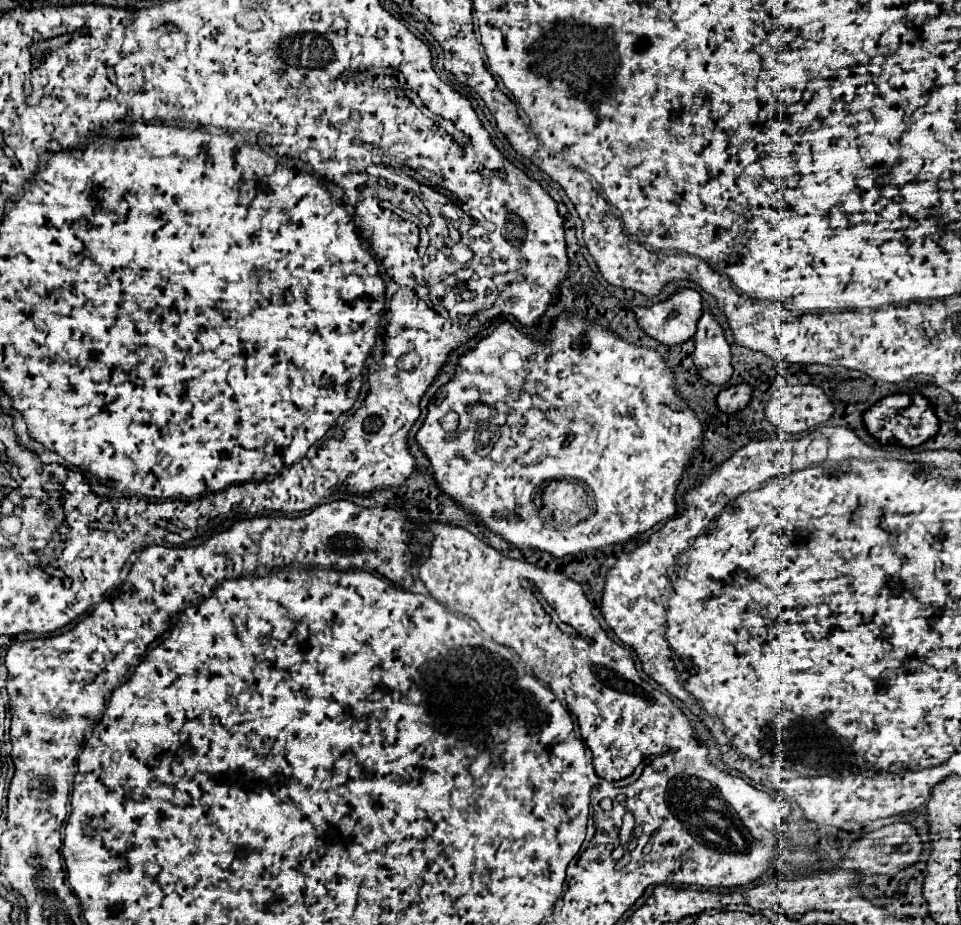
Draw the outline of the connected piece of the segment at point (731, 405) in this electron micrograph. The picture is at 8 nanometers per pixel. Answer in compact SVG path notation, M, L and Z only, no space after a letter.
M745 382L737 384L737 386L731 386L731 388L725 388L723 392L719 392L717 396L717 406L723 410L723 412L737 412L741 408L747 406L747 402L751 400L751 394L753 394L753 388Z

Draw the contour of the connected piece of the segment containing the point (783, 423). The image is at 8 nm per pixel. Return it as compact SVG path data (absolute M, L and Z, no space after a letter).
M815 384L783 386L769 400L765 414L780 431L801 434L827 422L833 414L833 404L823 388Z

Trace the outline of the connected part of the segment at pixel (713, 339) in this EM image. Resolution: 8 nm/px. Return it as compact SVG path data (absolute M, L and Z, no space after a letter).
M709 308L703 310L693 340L695 340L693 360L699 374L711 384L725 384L733 374L731 348L725 340L725 330L715 320Z

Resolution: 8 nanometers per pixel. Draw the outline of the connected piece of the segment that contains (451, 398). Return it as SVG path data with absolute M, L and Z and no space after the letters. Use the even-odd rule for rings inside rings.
M561 312L543 342L521 334L509 320L505 320L495 328L495 334L481 338L473 350L461 354L451 380L441 386L437 396L429 402L427 418L417 432L417 444L431 462L439 490L463 510L485 522L487 530L503 538L509 536L509 542L519 550L535 548L555 558L563 558L611 544L623 544L635 534L643 534L661 520L675 516L677 484L687 472L695 452L703 448L703 422L679 396L675 372L657 350L623 340L597 320ZM509 350L519 352L523 360L523 366L515 372L507 372L501 366L501 356ZM509 390L513 400L521 390L527 390L533 398L533 406L521 416L523 431L516 424L510 426L514 444L507 448L503 460L491 462L487 460L491 451L489 442L499 438L497 426L507 420L505 412L509 412L509 406L505 396ZM451 410L457 412L461 420L457 430L447 432L441 426L441 418ZM559 479L581 480L593 490L595 514L591 518L571 528L553 528L545 522L549 516L537 509L533 496L545 480Z

